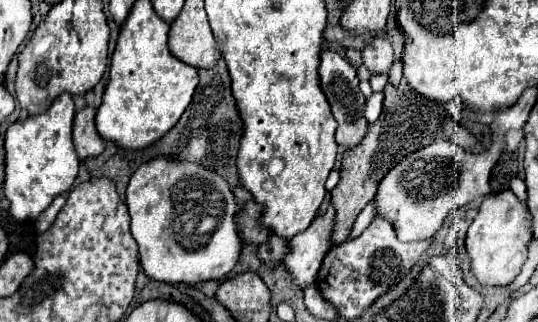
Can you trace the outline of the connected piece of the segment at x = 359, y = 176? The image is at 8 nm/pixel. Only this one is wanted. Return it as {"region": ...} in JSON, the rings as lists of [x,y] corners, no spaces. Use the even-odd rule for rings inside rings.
{"region":[[[402,81],[402,87],[394,87],[388,83],[382,93],[384,93],[384,109],[380,117],[368,125],[368,133],[364,135],[364,141],[360,141],[356,149],[348,149],[344,153],[342,167],[340,167],[340,181],[336,189],[330,193],[332,205],[336,207],[336,231],[332,235],[336,245],[346,241],[354,219],[364,209],[364,205],[374,199],[378,183],[382,181],[384,173],[388,173],[388,169],[392,169],[402,157],[432,143],[434,139],[448,137],[448,135],[464,149],[472,149],[478,143],[478,139],[468,129],[460,127],[446,113],[444,103],[420,97],[408,87],[406,81]]]}

